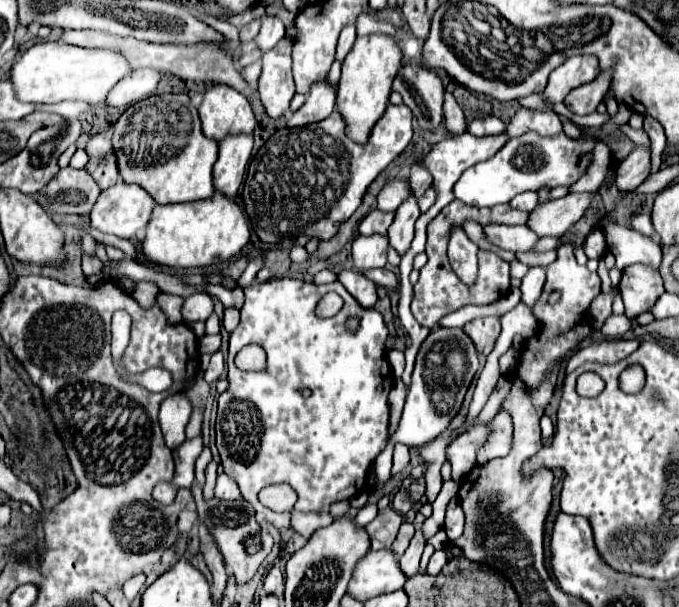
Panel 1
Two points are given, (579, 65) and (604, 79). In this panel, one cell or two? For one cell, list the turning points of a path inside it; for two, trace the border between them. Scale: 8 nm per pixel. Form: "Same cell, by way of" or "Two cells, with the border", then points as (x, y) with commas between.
Two cells, with the border (564, 103), (566, 96), (572, 90), (593, 82), (600, 72)

